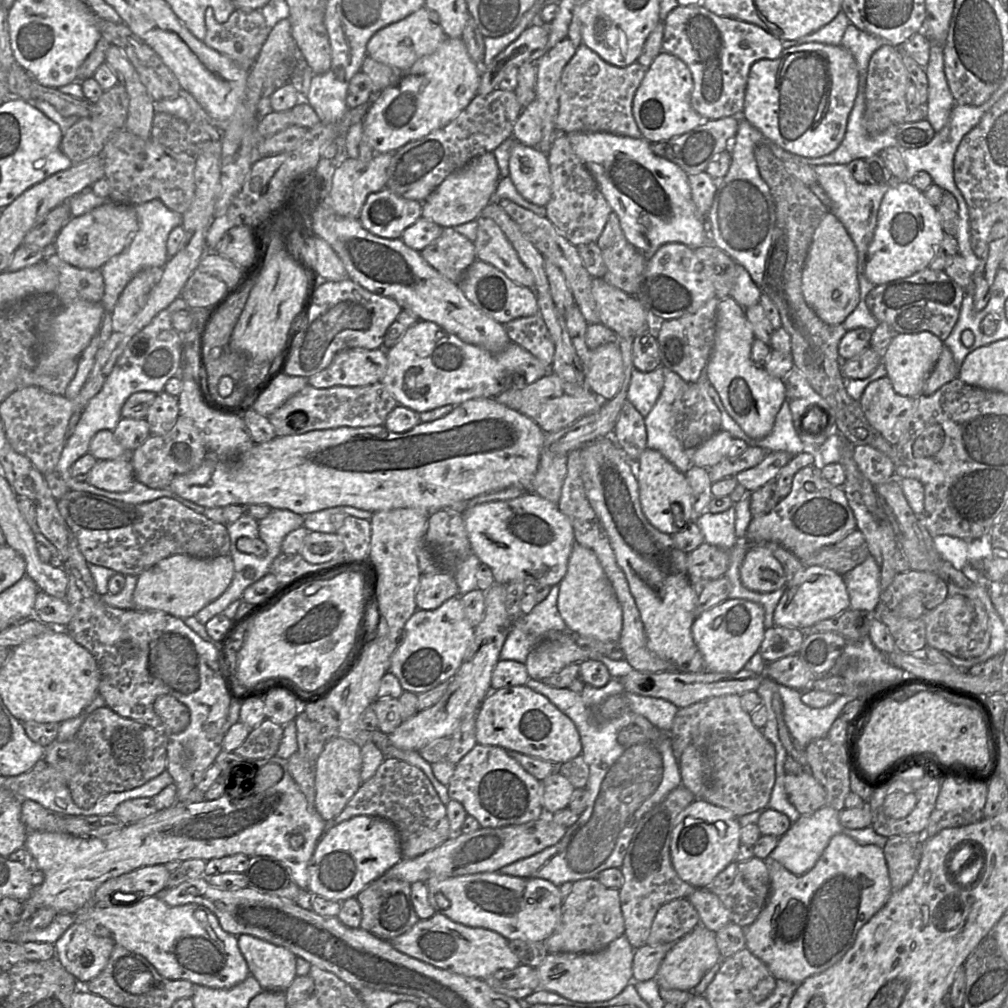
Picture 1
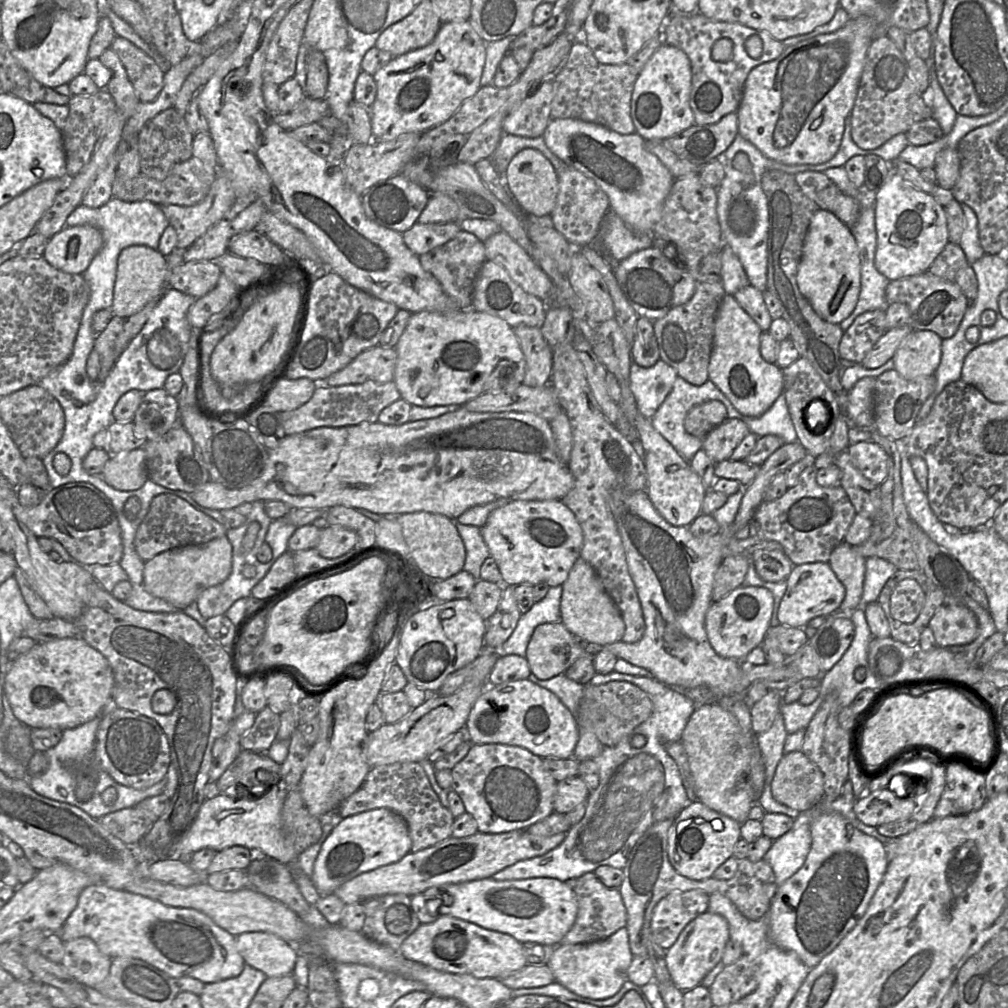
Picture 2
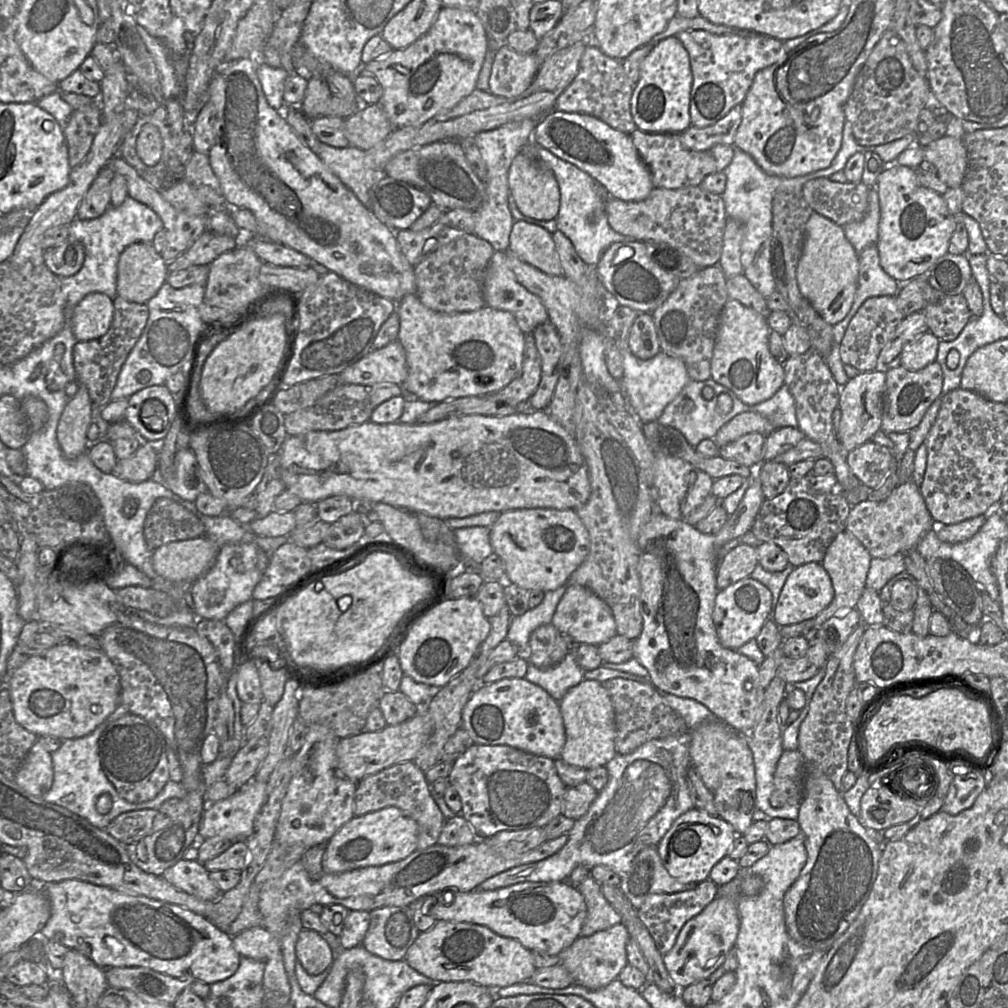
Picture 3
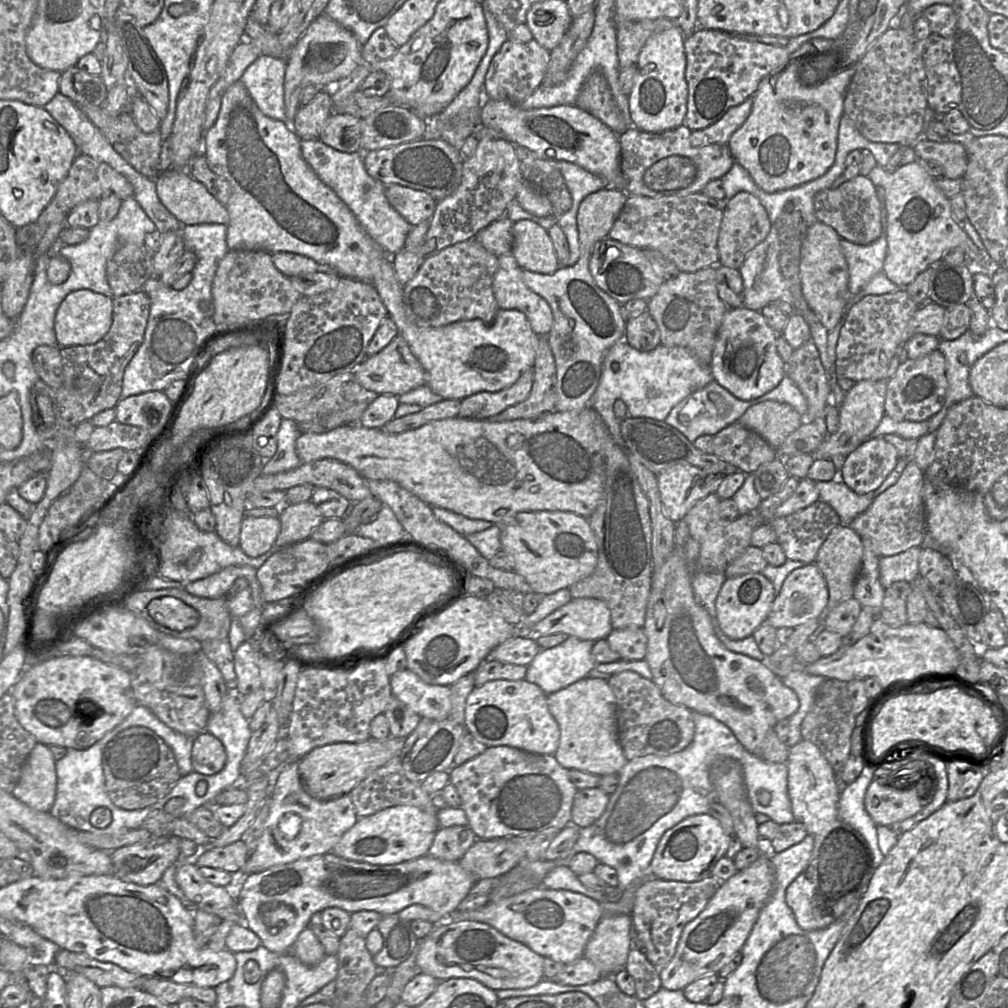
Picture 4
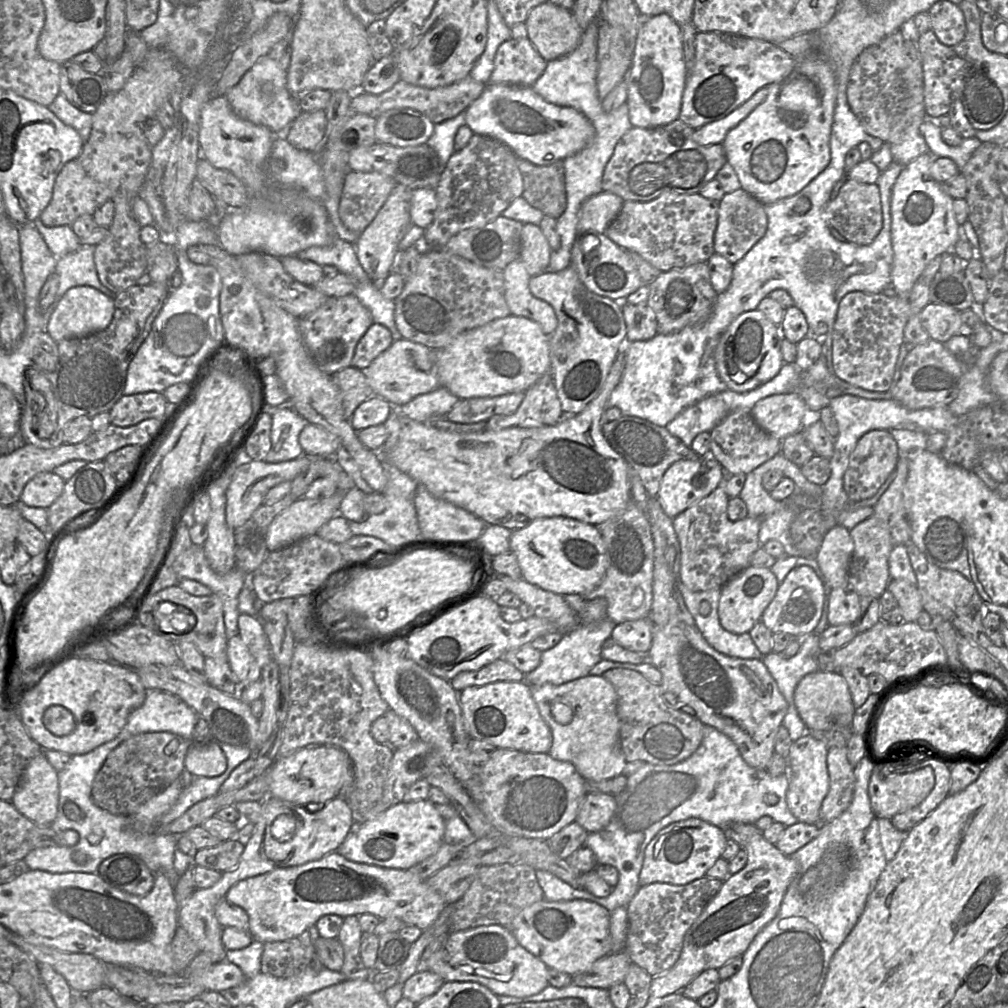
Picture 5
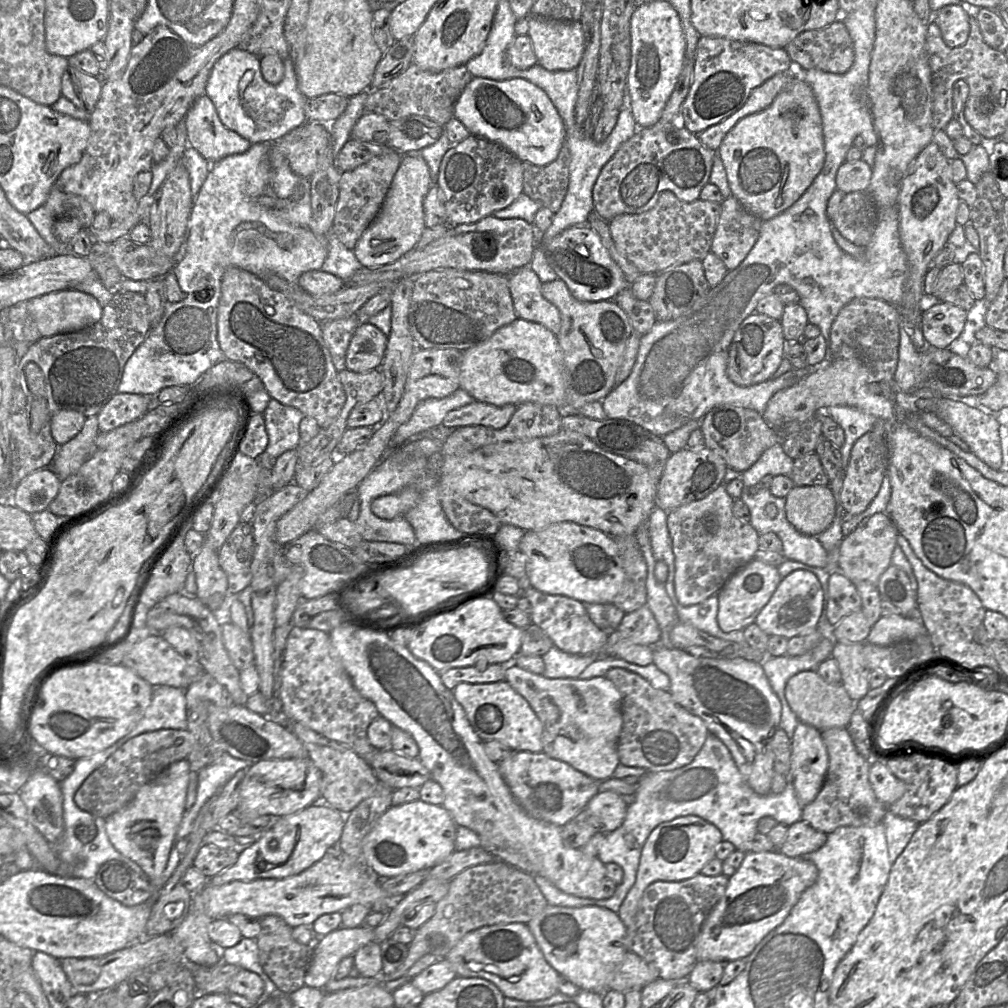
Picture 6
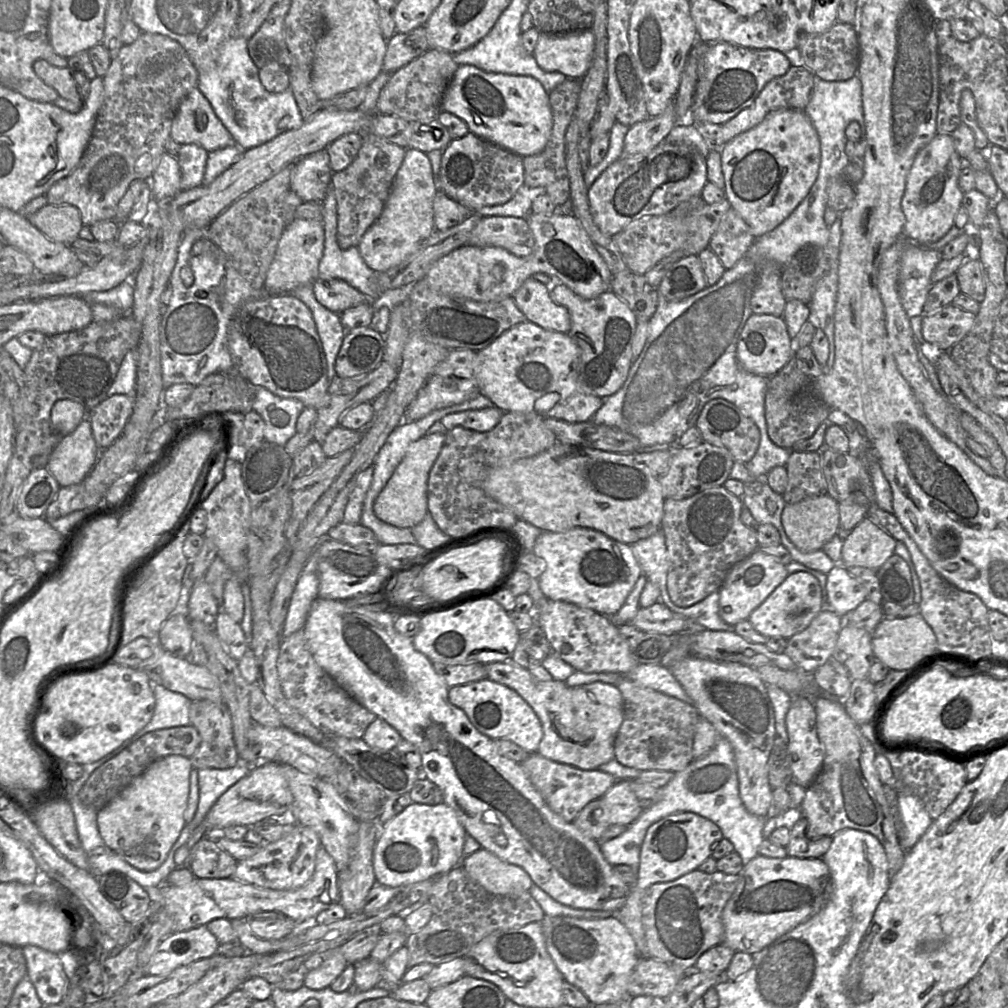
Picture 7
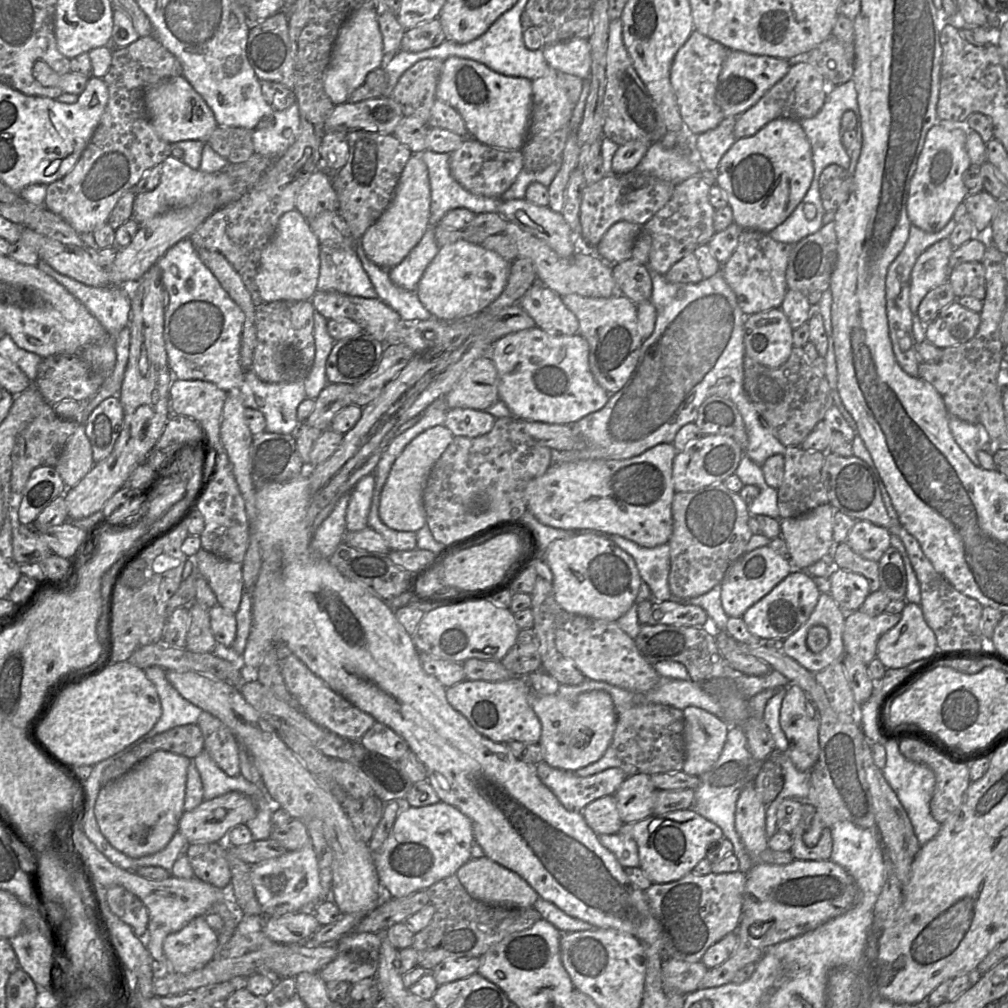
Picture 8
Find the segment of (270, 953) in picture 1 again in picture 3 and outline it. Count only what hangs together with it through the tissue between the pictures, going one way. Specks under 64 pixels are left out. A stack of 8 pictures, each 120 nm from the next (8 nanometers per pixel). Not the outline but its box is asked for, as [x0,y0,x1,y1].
[232,927,271,963]

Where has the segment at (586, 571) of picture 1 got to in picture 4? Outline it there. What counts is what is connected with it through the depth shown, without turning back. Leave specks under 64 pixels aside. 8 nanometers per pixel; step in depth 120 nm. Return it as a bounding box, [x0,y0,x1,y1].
[531,598,612,642]

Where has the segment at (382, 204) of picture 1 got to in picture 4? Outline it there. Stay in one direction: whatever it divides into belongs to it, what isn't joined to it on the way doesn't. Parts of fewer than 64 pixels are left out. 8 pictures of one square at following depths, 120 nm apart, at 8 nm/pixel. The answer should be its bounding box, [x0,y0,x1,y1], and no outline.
[384,184,437,226]

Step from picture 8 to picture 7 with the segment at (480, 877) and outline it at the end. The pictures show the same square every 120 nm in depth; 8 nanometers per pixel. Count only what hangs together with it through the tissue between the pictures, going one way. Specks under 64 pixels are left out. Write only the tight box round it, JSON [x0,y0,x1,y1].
[462,847,534,896]

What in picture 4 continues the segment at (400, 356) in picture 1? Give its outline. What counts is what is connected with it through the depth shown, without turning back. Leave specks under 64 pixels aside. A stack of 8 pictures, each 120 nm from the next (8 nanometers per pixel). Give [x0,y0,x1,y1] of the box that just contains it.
[372,256,540,400]

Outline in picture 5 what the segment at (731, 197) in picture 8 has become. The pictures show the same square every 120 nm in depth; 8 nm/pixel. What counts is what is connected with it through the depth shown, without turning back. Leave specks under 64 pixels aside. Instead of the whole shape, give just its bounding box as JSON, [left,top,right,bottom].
[722,56,837,205]

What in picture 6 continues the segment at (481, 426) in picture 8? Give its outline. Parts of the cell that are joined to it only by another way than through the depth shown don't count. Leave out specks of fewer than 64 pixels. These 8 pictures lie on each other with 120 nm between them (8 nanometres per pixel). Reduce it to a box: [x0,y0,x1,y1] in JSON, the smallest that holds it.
[442,400,516,429]

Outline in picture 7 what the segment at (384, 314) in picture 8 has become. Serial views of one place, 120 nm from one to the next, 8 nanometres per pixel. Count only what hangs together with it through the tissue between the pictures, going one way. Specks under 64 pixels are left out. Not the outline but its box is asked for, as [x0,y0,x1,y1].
[312,278,370,313]

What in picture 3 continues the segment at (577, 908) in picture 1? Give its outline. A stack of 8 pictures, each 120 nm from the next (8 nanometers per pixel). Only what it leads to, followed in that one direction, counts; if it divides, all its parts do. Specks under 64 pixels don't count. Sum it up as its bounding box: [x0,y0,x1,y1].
[577,876,622,937]

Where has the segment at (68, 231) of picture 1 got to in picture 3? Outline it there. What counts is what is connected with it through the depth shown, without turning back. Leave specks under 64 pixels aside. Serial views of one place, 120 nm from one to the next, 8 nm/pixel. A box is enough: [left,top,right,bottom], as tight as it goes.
[44,239,84,278]

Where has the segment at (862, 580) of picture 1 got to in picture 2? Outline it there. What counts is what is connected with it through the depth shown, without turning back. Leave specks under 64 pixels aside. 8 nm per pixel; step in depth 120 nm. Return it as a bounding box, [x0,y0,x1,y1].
[861,557,897,606]

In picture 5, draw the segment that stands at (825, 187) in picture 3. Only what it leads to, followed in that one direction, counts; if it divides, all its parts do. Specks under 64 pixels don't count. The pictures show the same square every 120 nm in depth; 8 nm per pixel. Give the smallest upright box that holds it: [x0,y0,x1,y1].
[824,179,883,245]

